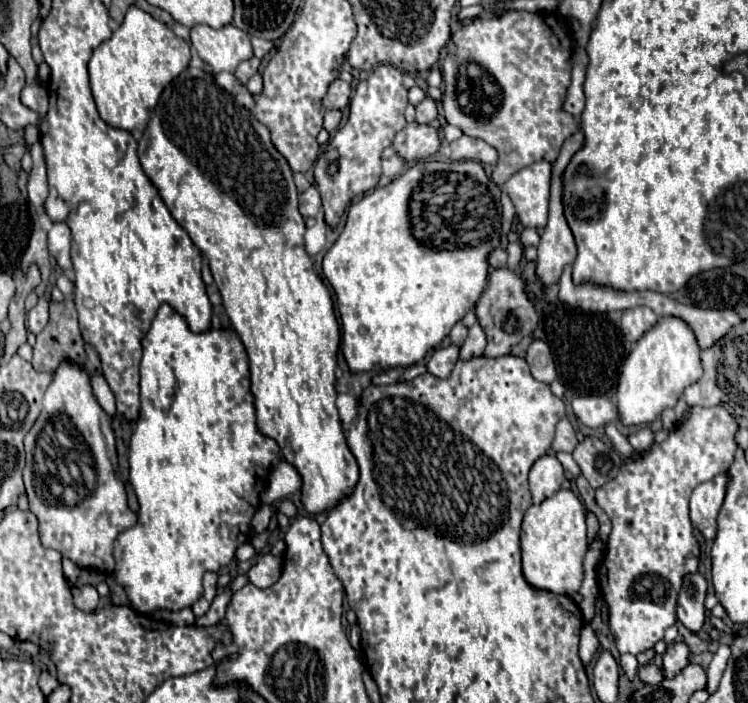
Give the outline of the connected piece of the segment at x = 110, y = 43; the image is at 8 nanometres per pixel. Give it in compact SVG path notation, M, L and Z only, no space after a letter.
M130 7L122 25L112 37L100 43L88 61L90 85L100 117L116 129L144 131L150 113L156 107L162 89L176 77L190 61L190 47L164 23L138 7Z

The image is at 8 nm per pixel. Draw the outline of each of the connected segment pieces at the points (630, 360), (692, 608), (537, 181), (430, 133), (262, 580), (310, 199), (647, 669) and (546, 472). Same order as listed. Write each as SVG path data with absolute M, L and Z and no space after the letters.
M660 319L652 331L646 331L626 357L616 387L616 407L622 425L652 423L664 409L674 407L682 391L702 375L700 347L692 331L680 319Z
M686 573L678 595L676 615L682 621L682 625L688 627L690 631L700 631L702 623L706 621L704 597L706 597L706 579L700 573Z
M534 163L512 175L506 183L506 191L516 207L516 215L522 227L544 229L548 223L548 199L550 199L550 163Z
M408 123L394 139L392 147L406 163L418 163L434 155L440 147L438 131L430 125Z
M262 553L256 565L248 571L248 577L250 583L254 583L256 587L270 587L280 577L280 571L282 571L282 559L270 553Z
M310 185L302 195L300 195L300 213L304 217L316 217L318 211L322 209L322 201L320 201L320 193L314 185Z
M648 663L648 665L638 667L638 675L640 675L640 679L644 683L650 683L650 685L656 685L656 683L660 683L664 679L662 669L658 665L654 665L654 663Z
M548 453L540 457L532 469L530 469L530 493L532 493L532 503L538 505L544 499L552 497L564 481L564 469L560 461Z

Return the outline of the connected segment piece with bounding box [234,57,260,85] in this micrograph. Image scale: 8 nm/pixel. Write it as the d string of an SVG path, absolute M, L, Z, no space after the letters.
M252 57L252 59L248 59L248 63L240 63L240 67L236 69L236 79L242 83L242 85L246 85L248 83L248 79L258 71L258 65L260 65L260 59L256 59L256 57Z

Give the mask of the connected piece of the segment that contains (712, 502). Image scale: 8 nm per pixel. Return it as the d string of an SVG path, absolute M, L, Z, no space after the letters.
M720 473L714 479L700 483L690 497L690 519L692 525L704 535L704 539L716 537L716 517L724 501L724 483L728 473Z

